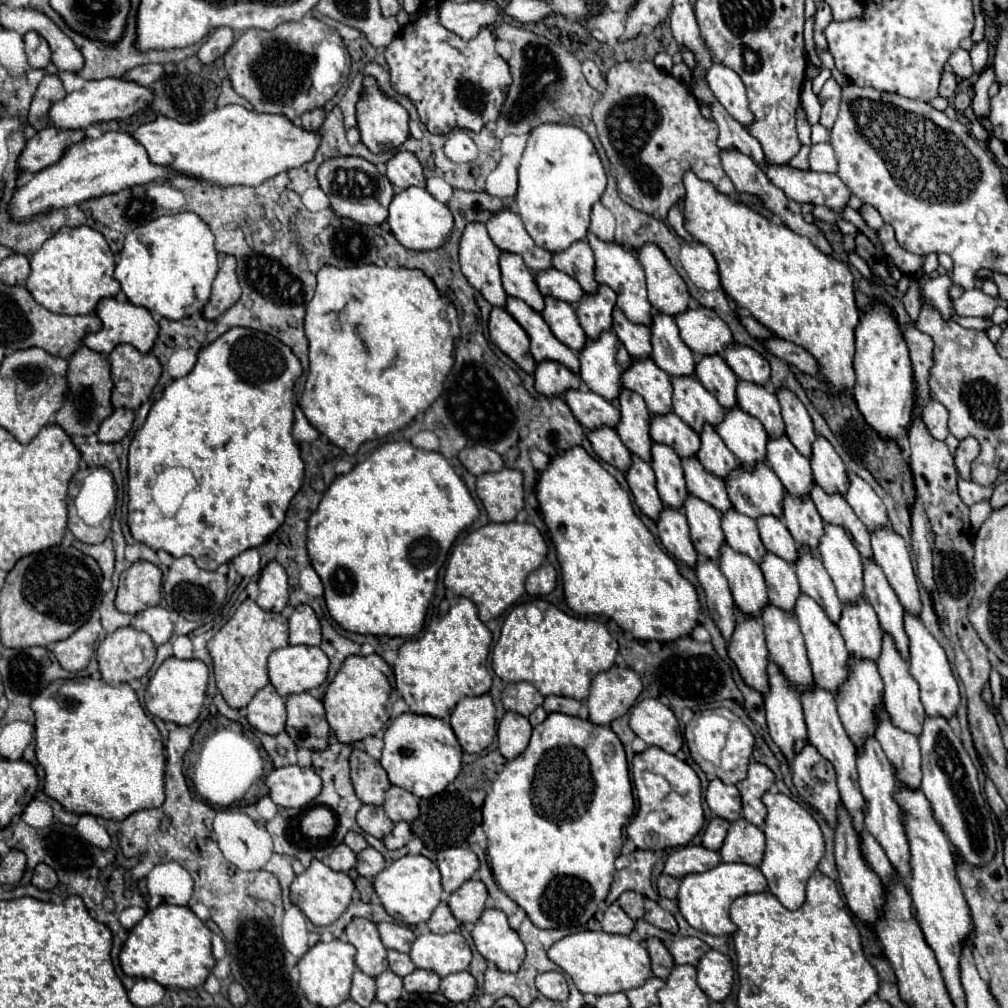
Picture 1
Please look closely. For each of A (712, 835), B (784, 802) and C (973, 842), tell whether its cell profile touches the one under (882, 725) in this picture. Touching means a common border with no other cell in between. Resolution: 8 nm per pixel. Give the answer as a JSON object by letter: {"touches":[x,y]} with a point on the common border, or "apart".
{"A":"apart","B":"apart","C":{"touches":[920,761]}}

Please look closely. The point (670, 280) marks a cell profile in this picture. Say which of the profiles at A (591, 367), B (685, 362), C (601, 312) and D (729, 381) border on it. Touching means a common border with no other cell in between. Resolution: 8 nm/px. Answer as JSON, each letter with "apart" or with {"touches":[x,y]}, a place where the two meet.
{"A":"apart","B":{"touches":[663,312]},"C":"apart","D":"apart"}

